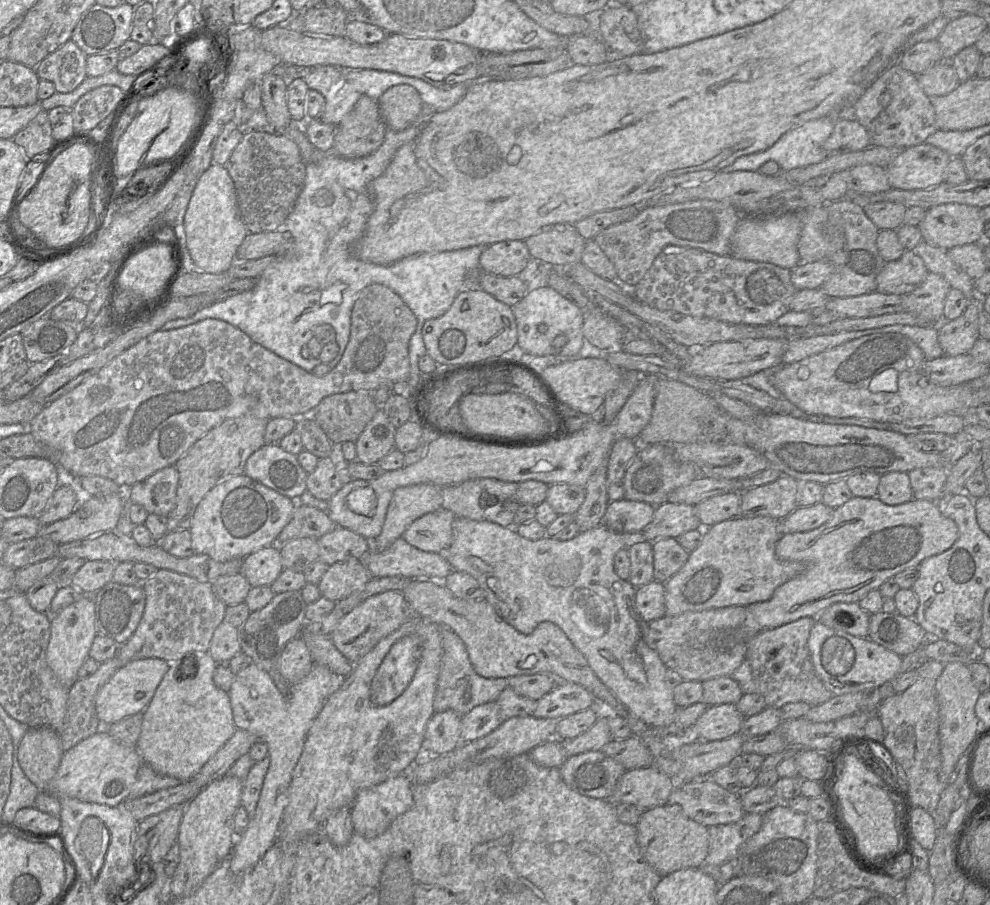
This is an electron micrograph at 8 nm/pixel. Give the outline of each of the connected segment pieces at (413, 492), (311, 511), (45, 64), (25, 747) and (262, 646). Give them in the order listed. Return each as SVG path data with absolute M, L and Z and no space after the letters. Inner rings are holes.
M416 484L397 488L387 509L381 533L371 541L371 549L391 546L410 524L422 515L438 510L442 505L442 487Z
M296 504L292 517L277 537L277 544L281 545L294 538L321 538L332 531L337 525L327 512L316 507Z
M69 39L44 58L35 71L39 79L54 83L60 93L73 91L86 78L87 55Z
M51 727L28 728L20 741L18 761L27 778L39 789L47 791L48 784L55 776L63 756L59 734Z
M301 590L278 593L266 606L251 612L245 623L239 628L242 652L271 675L282 695L288 695L291 692L292 684L279 673L279 658L286 644L300 635L306 622L306 606Z

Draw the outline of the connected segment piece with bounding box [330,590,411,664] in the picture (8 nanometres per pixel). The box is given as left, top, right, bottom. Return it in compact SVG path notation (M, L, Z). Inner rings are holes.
M389 590L373 595L357 605L338 623L330 637L343 656L355 664L410 617L411 613L403 594L400 591Z

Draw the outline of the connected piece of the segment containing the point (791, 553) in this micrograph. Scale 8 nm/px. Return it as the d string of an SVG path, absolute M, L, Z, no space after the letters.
M853 496L843 505L833 509L830 519L821 526L781 536L775 547L776 556L781 560L800 561L806 565L806 571L776 588L769 600L746 606L746 618L735 630L735 640L748 642L765 629L775 628L802 617L816 619L824 609L837 602L859 602L867 593L879 589L897 573L918 567L926 558L948 550L957 538L956 523L943 513L942 503L938 501L913 498L900 505L887 505L876 496Z

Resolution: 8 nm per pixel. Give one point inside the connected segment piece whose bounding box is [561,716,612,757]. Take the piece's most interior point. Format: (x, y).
(596, 737)

